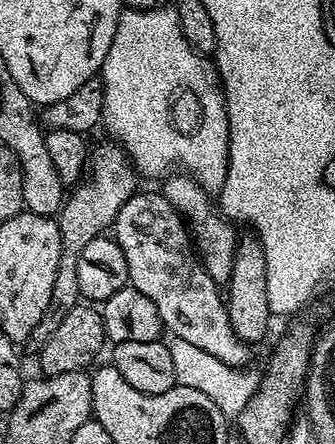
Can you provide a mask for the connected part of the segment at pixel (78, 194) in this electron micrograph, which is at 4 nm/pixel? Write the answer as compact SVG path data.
M112 141L107 142L101 147L91 148L87 156L86 174L71 188L70 194L64 200L64 206L60 209L58 222L64 254L60 257L54 289L51 291L51 304L29 335L29 342L33 342L33 346L39 347L43 344L58 329L66 312L76 307L81 300L76 252L82 249L82 245L86 245L86 241L94 241L94 237L105 234L113 226L122 205L138 191L138 172L132 166L132 160L125 155L123 147Z

